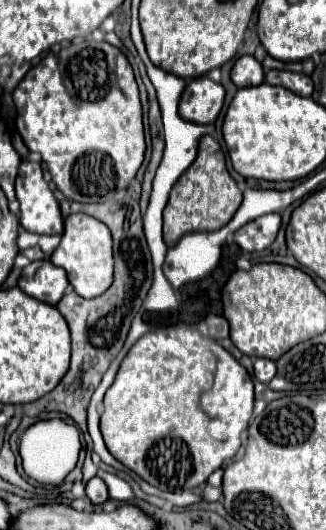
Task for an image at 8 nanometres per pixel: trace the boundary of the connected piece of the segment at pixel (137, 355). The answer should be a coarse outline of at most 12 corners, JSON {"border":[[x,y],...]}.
{"border":[[191,324],[128,351],[108,451],[162,491],[238,453],[248,371]]}

